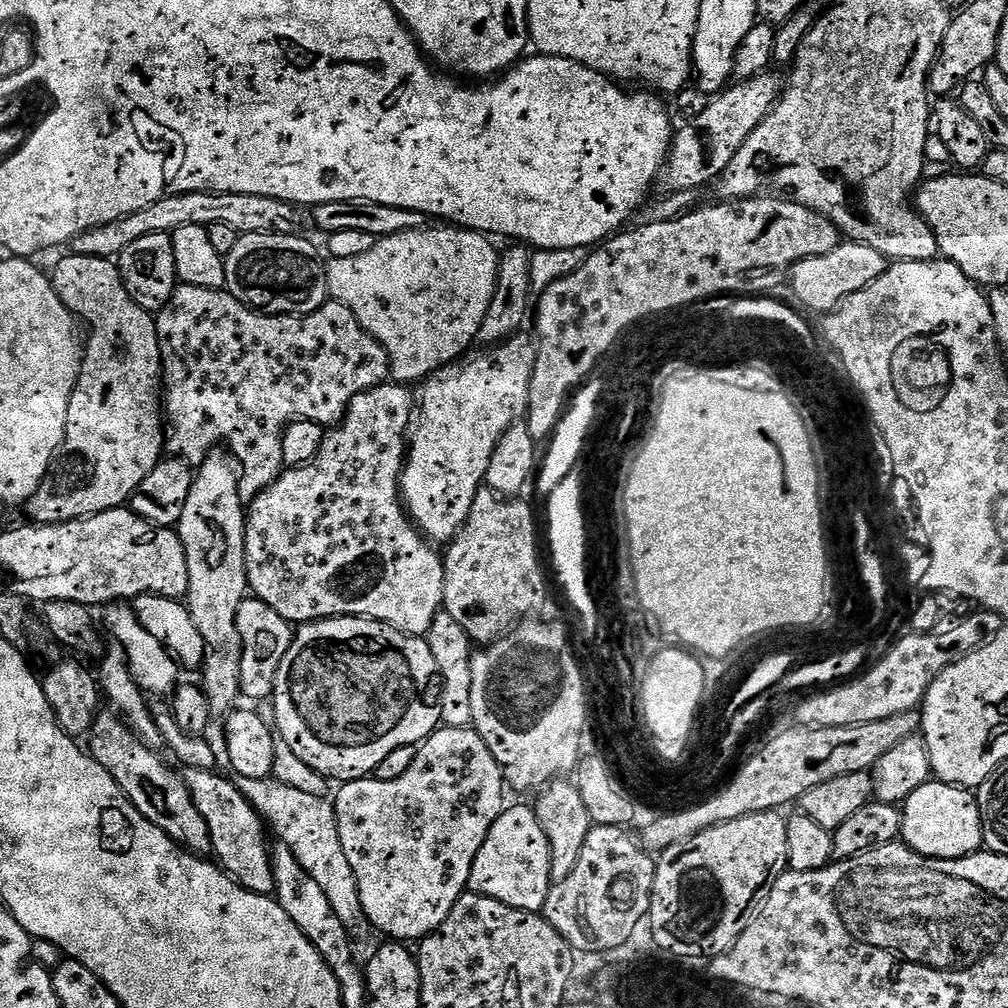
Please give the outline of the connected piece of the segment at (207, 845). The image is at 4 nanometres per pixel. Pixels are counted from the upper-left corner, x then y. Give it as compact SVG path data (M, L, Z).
M112 710L101 711L92 723L86 744L90 749L90 755L107 770L114 778L114 782L118 782L120 789L128 795L128 801L147 820L154 822L158 830L162 830L174 843L190 852L195 852L197 856L207 857L212 852L210 826L206 826L206 818L198 814L198 806L194 806L194 798L183 775L167 759L164 761L156 753L155 747L145 744L128 727L123 716Z

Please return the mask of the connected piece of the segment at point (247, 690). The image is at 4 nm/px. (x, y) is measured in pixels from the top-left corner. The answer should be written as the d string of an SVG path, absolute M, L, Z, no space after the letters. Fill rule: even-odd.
M245 598L242 606L238 606L238 634L242 638L242 674L240 690L252 702L259 702L271 697L274 682L278 678L278 666L282 666L282 658L286 658L286 650L290 650L290 642L294 635L293 625L289 624L278 610L270 610L266 602L255 598Z

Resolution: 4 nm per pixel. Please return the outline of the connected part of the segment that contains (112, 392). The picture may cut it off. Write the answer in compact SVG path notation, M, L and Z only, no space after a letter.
M67 254L56 264L56 269L50 272L50 279L54 290L62 298L62 302L72 312L73 316L84 320L92 327L92 338L87 340L82 352L80 362L80 377L74 386L74 394L70 398L70 410L66 418L66 430L64 431L64 443L61 444L59 453L48 469L48 477L40 483L38 490L26 501L28 507L27 518L33 525L60 524L76 519L86 519L87 516L97 515L99 512L108 511L111 508L123 508L131 501L132 496L142 486L146 474L158 467L166 452L166 416L162 411L162 369L160 366L160 347L158 346L158 334L156 333L156 321L153 313L147 312L126 290L126 286L120 277L120 269L112 260L102 258L90 258L89 256L77 256Z

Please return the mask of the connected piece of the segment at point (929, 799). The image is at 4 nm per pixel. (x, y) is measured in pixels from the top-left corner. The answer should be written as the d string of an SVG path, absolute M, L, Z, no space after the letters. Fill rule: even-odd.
M935 778L929 779L927 784L918 786L910 798L906 798L902 805L904 821L900 835L903 843L913 848L918 854L930 857L931 860L957 860L963 856L971 856L973 852L981 851L984 842L984 827L980 813L980 801L969 789L960 788L957 784L943 784Z

